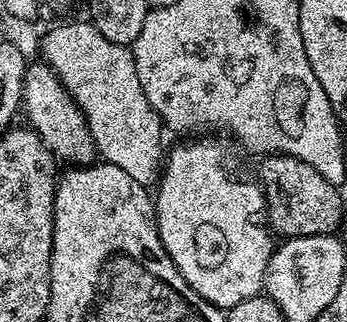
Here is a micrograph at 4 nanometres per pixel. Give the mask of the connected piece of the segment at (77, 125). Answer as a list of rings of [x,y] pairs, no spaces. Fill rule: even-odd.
[[[46,64],[31,65],[27,74],[24,76],[23,96],[24,102],[22,110],[26,114],[27,123],[32,130],[37,132],[44,145],[51,150],[53,156],[59,161],[66,161],[66,164],[72,166],[87,166],[95,161],[97,157],[97,148],[93,142],[89,126],[84,118],[83,113],[79,109],[75,100],[69,95],[67,89],[63,86],[54,71]]]

